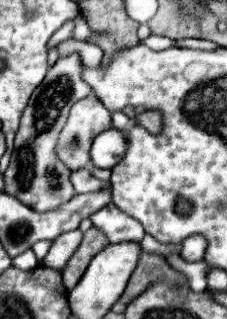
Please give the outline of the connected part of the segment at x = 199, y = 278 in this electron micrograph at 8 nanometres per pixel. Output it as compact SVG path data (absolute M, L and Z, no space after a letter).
M170 254L168 255L168 263L176 271L180 271L180 273L184 273L188 277L192 291L204 291L206 289L206 275L208 275L208 269L210 269L210 265L206 261L188 263L188 261L180 259L178 254Z

